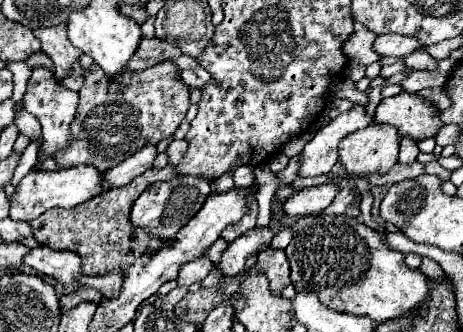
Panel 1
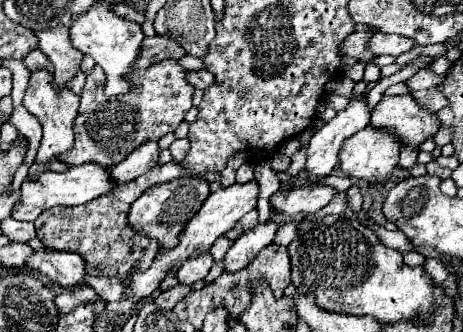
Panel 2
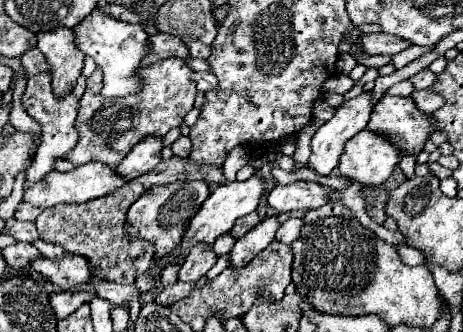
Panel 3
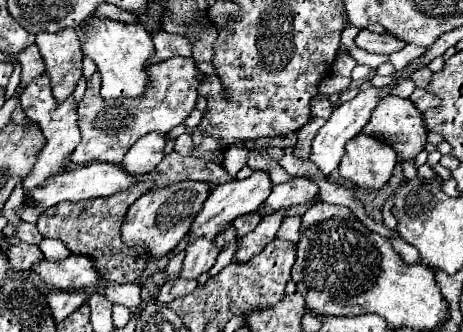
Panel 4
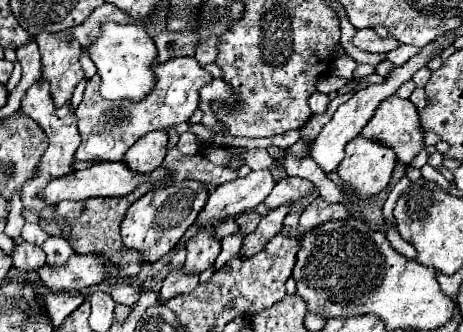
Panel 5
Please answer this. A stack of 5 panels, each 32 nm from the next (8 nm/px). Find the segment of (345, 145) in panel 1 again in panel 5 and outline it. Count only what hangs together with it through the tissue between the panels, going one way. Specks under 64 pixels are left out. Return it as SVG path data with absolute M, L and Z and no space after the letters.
M356 136L346 144L346 156L338 166L338 176L350 192L368 198L388 186L396 154L376 140Z

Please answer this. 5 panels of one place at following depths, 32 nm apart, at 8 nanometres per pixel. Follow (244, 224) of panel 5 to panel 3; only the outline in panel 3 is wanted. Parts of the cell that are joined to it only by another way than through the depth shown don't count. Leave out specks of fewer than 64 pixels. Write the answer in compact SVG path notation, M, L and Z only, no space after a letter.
M250 212L250 214L246 214L246 216L240 218L240 220L234 224L234 228L230 230L232 238L240 238L240 236L244 236L244 234L246 234L248 230L252 230L258 222L260 222L258 212Z

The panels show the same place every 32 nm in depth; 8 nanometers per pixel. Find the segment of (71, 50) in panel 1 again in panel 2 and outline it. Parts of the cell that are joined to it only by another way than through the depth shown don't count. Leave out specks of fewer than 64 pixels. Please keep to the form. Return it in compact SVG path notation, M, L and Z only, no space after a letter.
M58 24L50 30L40 30L36 32L36 36L40 40L40 50L54 64L54 84L64 88L66 82L72 80L76 70L80 68L84 54L72 46L68 28L64 24Z

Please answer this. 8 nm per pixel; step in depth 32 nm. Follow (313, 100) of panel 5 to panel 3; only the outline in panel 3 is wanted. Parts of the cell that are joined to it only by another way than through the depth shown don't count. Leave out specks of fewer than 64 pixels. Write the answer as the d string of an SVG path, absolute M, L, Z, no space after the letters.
M318 99L312 111L313 117L319 118L324 121L330 120L335 113L335 109L329 106L325 99Z

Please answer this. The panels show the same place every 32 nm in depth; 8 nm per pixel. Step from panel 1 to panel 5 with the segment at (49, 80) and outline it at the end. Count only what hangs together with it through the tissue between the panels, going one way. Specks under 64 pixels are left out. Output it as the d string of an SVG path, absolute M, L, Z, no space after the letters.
M36 80L28 88L26 98L22 98L20 110L26 116L30 116L48 136L48 148L46 148L46 152L42 154L42 158L36 166L36 176L30 178L22 186L22 202L24 202L24 208L32 208L32 212L40 212L40 218L48 220L48 216L52 216L52 212L56 212L56 208L54 206L48 208L48 204L40 204L40 200L36 200L36 192L40 188L44 188L44 184L48 184L48 180L52 180L52 176L66 176L72 170L72 164L74 164L72 154L80 146L80 132L78 132L78 126L76 126L76 116L74 116L74 110L70 108L70 102L66 102L62 108L54 106L54 100L50 96L50 84L46 80Z

